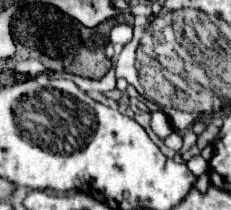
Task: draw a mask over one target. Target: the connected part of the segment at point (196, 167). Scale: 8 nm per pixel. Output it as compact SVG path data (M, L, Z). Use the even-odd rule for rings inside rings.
M202 155L192 157L192 159L188 161L188 169L198 177L198 175L202 175L202 173L206 173L206 171L208 171L208 161L206 161Z

